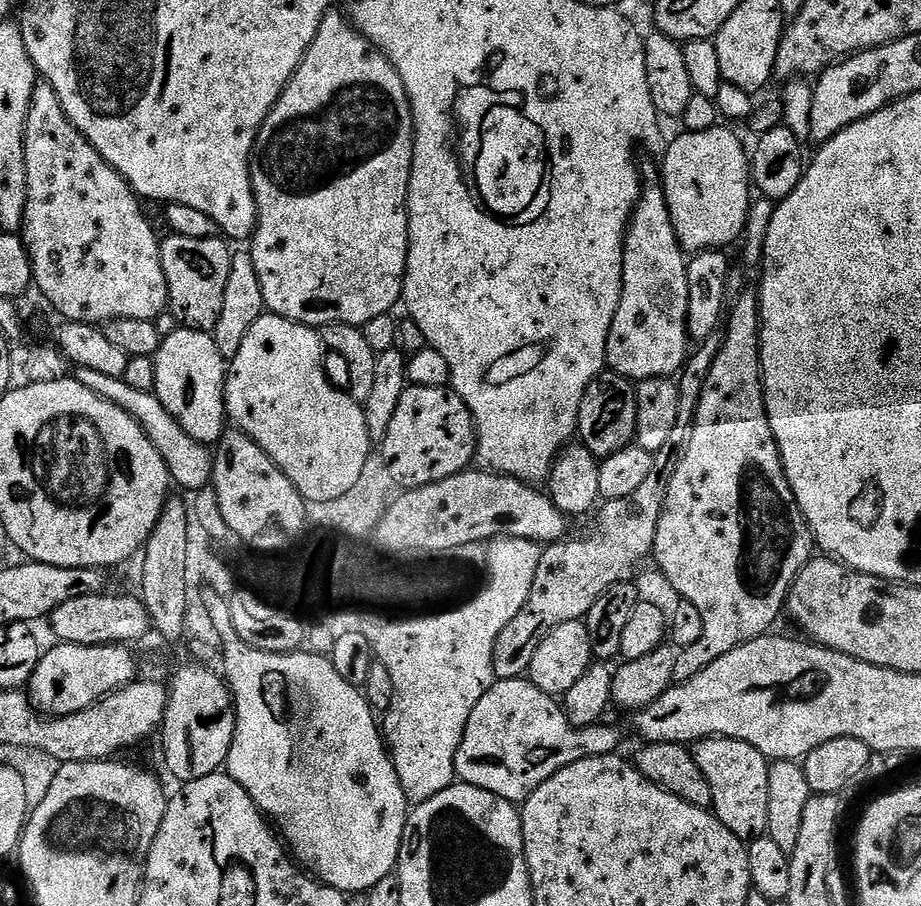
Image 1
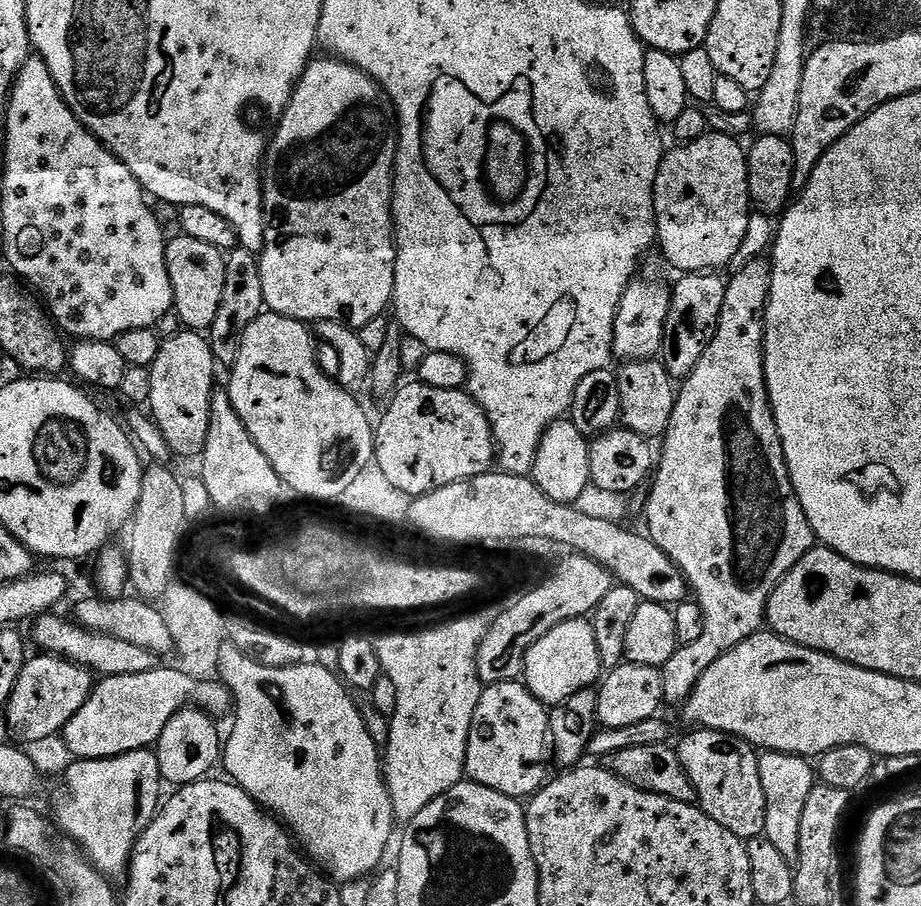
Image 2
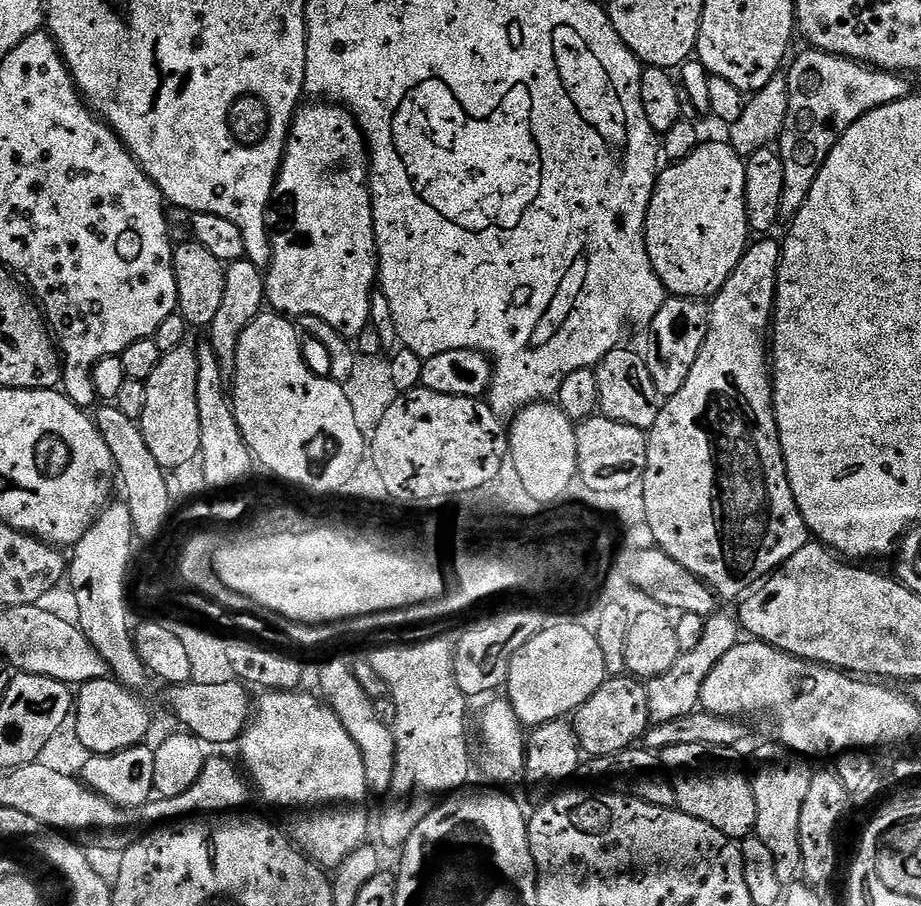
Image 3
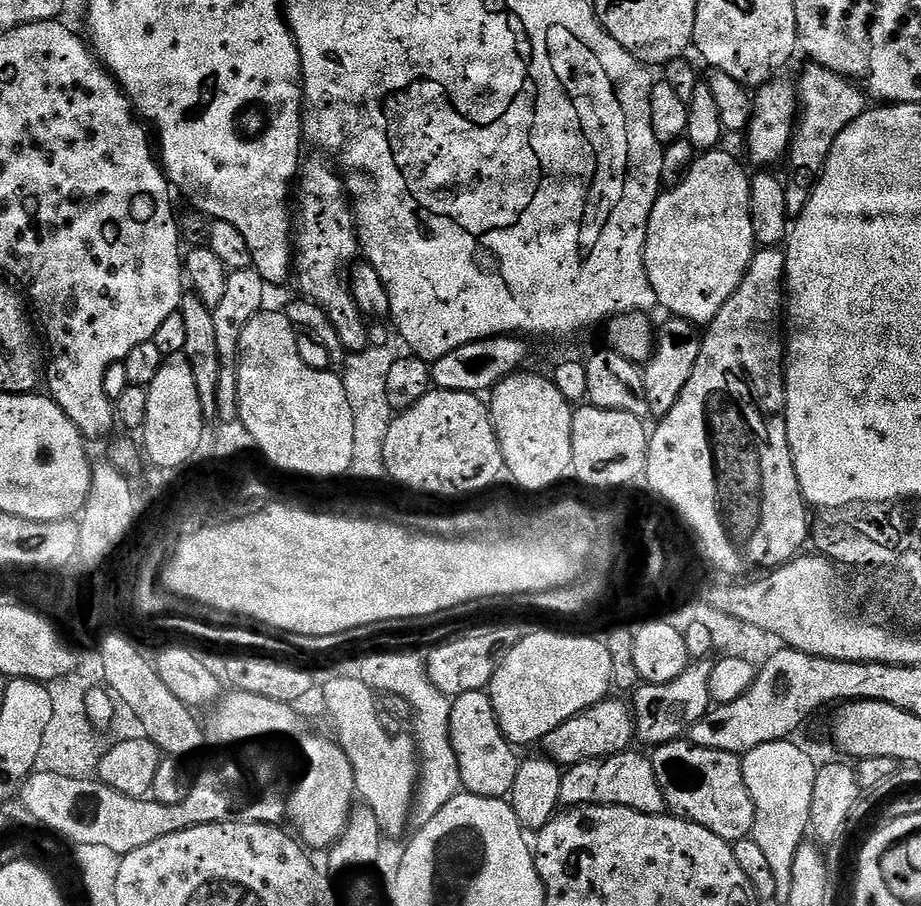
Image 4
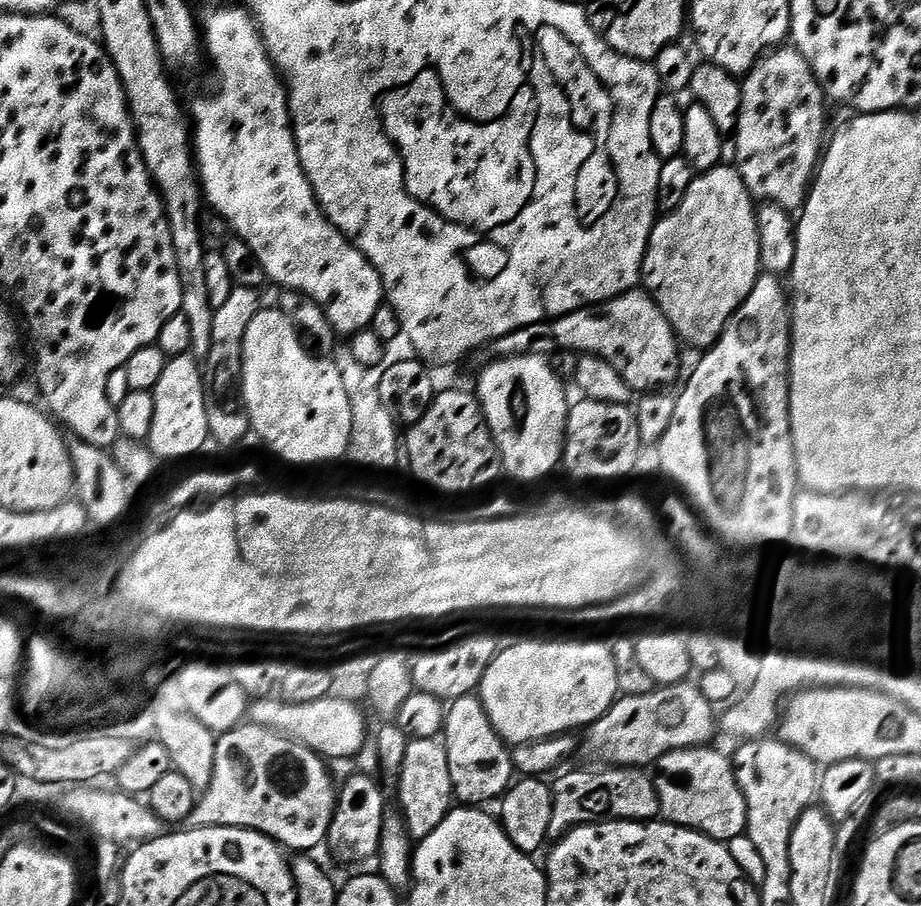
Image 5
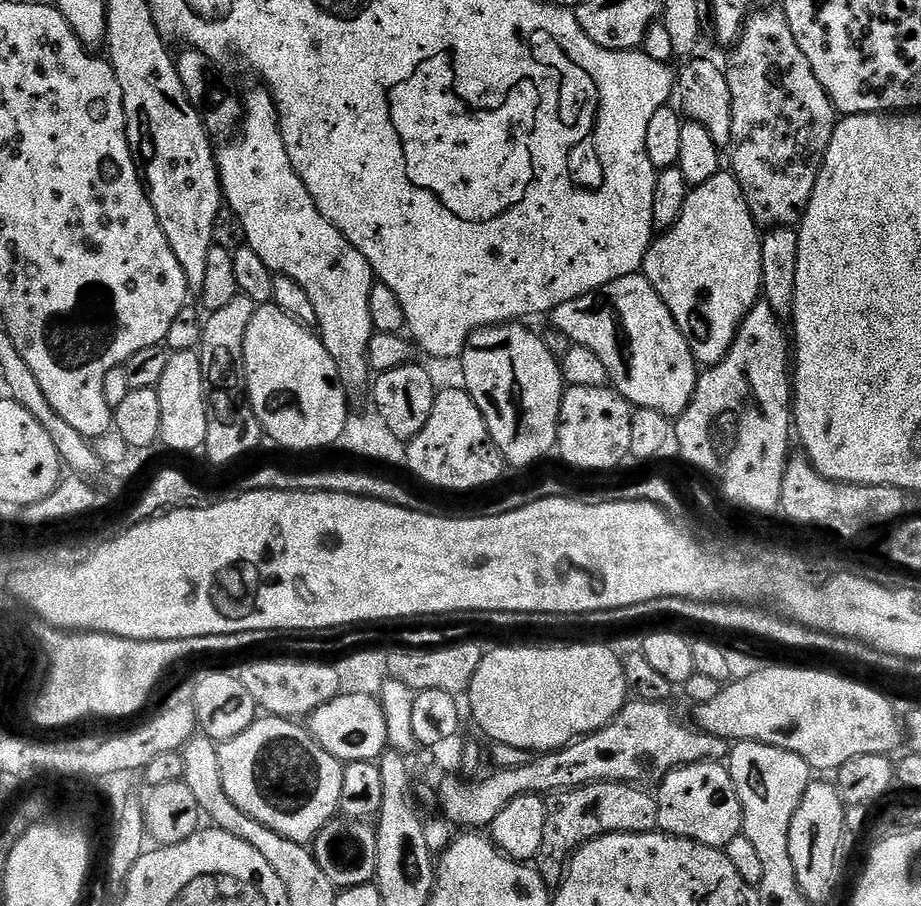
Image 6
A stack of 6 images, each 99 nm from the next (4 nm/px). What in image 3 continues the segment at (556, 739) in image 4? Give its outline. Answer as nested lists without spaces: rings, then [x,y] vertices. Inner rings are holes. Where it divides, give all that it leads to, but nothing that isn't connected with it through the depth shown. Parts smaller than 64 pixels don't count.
[[[631,674],[614,676],[604,681],[588,701],[574,714],[576,737],[583,755],[609,756],[633,747],[643,741],[652,719],[650,718],[650,698],[645,681],[636,679]]]

